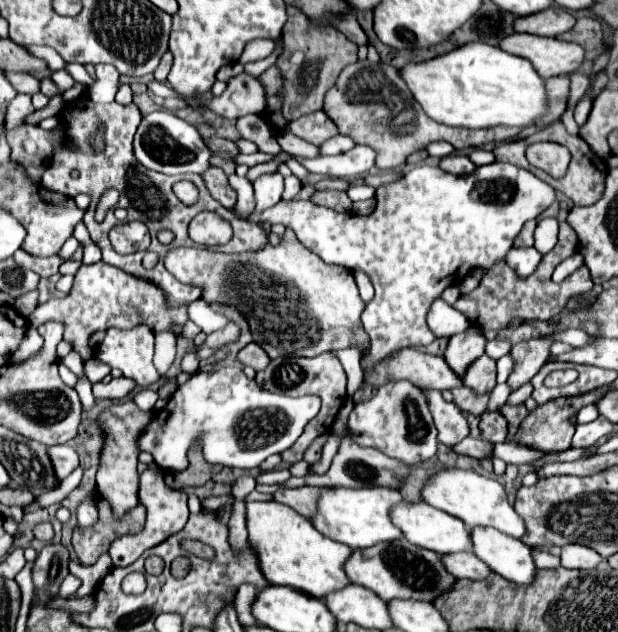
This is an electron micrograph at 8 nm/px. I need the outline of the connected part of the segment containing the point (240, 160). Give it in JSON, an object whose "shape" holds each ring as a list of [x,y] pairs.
{"shape":[[[256,152],[254,154],[240,154],[240,157],[234,159],[235,164],[245,164],[248,167],[253,167],[254,165],[265,163],[271,160],[271,154]]]}

